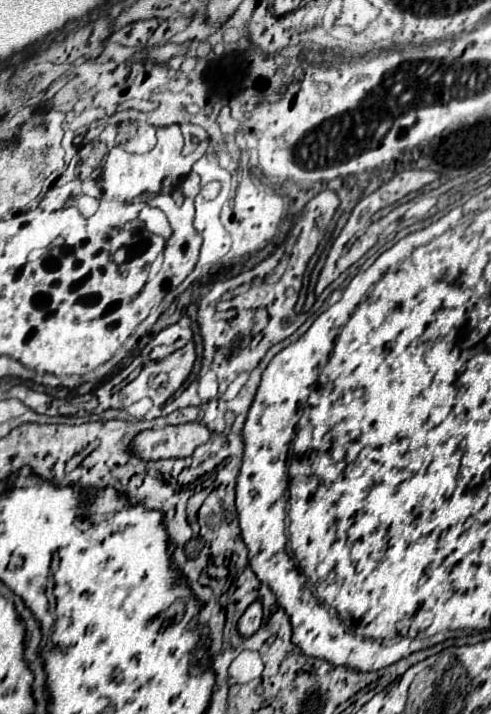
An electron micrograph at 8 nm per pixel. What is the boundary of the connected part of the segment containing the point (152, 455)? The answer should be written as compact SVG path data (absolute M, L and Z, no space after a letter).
M201 423L167 425L163 431L143 431L131 441L131 453L143 457L143 461L157 461L169 457L187 457L193 449L207 441L209 429Z

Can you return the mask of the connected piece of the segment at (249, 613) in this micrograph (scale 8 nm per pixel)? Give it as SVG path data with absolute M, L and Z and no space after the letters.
M255 601L251 607L247 607L247 611L241 615L241 633L249 635L255 633L261 627L261 619L263 619L263 611L261 611L261 603Z

